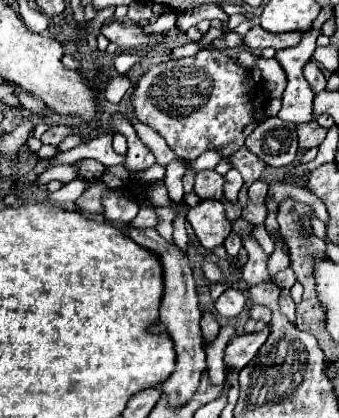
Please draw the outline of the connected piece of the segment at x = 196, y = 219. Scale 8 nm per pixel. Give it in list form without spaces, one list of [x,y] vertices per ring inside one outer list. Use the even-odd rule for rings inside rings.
[[[202,200],[198,206],[188,210],[186,218],[206,250],[222,246],[232,228],[226,218],[224,204],[216,200]]]

